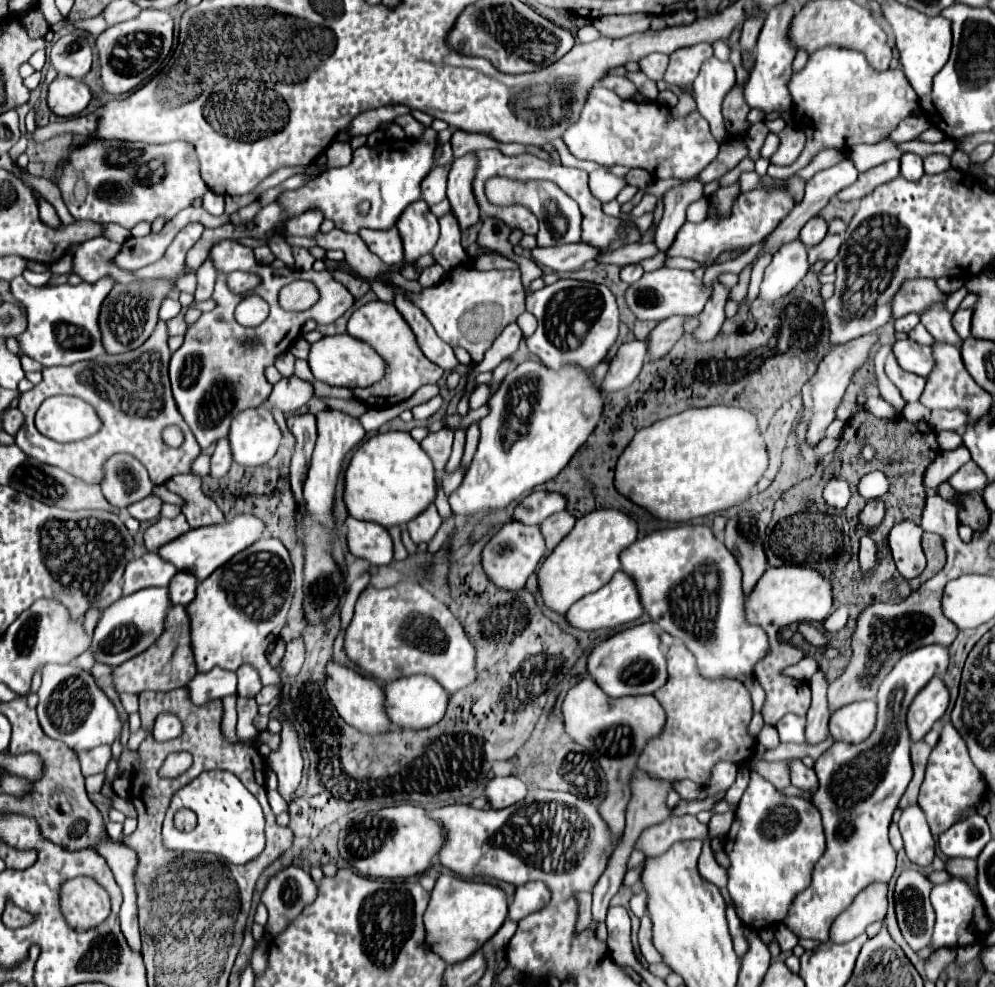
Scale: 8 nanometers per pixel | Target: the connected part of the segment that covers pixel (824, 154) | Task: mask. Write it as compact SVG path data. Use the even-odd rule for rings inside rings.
M836 149L820 151L820 153L816 153L816 157L814 157L806 167L802 167L796 175L798 175L800 179L808 181L808 179L812 179L818 171L822 171L822 169L826 169L826 167L832 167L832 165L836 165L836 163L842 161L842 159L844 159L844 153L842 153L842 151L836 151Z

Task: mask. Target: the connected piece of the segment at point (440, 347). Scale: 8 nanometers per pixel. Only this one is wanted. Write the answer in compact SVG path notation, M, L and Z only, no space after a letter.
M396 289L394 291L394 303L398 307L398 311L402 313L402 317L410 323L416 339L418 339L418 345L422 349L422 353L432 361L436 363L438 367L442 367L444 371L452 371L458 367L458 359L454 357L454 351L448 343L444 343L436 331L432 329L430 321L426 319L426 315L410 301L406 299L406 291L404 289Z

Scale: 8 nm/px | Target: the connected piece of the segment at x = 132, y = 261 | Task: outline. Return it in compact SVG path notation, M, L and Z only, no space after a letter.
M164 229L160 233L150 233L146 237L130 237L122 243L120 253L112 259L114 265L118 265L120 269L128 269L128 271L136 271L140 267L146 267L154 261L158 261L166 247L172 243L170 239L170 229Z

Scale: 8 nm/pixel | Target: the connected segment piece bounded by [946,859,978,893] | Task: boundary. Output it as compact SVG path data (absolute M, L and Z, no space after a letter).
M950 859L946 865L946 871L952 873L954 877L968 879L972 885L972 891L978 893L978 883L976 883L976 861L972 859Z

